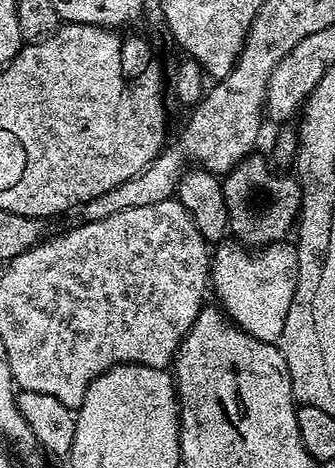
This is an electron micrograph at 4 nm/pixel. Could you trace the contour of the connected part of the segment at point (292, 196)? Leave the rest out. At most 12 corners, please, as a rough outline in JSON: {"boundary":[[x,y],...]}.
{"boundary":[[267,155],[222,180],[231,231],[253,250],[283,241],[299,179]]}

